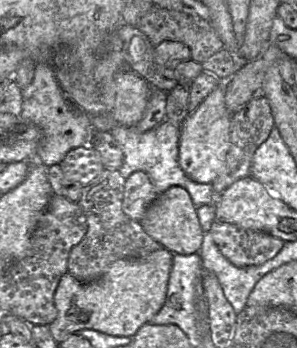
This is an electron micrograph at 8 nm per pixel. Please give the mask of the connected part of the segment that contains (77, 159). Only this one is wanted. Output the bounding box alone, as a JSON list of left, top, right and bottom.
[57,146,105,186]

